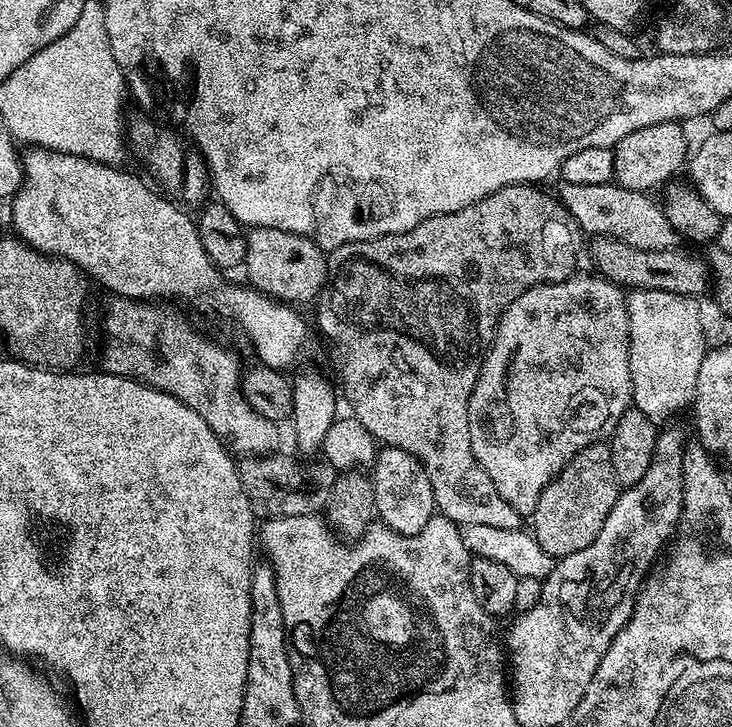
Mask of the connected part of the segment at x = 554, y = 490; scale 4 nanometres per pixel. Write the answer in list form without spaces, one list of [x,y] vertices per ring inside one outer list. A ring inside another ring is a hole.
[[[604,442],[583,447],[560,471],[559,475],[546,486],[546,490],[539,495],[538,504],[530,514],[530,520],[532,520],[530,530],[542,550],[555,559],[569,556],[578,550],[584,550],[598,536],[598,531],[601,530],[602,523],[613,509],[619,493],[620,485],[614,474],[611,447]]]

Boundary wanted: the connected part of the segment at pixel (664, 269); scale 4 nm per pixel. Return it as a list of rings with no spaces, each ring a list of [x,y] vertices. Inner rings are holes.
[[[609,236],[593,239],[591,243],[595,271],[625,290],[653,288],[693,298],[700,298],[704,291],[709,291],[710,269],[701,257],[699,260],[681,250],[649,250],[643,246],[632,248],[629,244],[611,240]]]

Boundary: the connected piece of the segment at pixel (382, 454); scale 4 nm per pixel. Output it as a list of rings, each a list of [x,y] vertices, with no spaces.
[[[381,447],[377,451],[376,463],[372,465],[370,475],[379,523],[393,528],[403,536],[413,536],[437,515],[430,478],[426,478],[426,470],[418,458],[414,458],[414,454],[401,448]]]

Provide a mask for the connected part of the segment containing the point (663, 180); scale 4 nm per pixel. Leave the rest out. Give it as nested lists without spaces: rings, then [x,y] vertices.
[[[662,122],[654,126],[642,126],[642,130],[634,130],[634,134],[626,134],[614,145],[616,153],[616,175],[615,183],[621,184],[626,190],[638,190],[639,192],[651,193],[652,188],[667,185],[673,179],[676,171],[685,167],[686,161],[690,156],[688,148],[688,136],[683,132],[681,125],[676,122]]]

